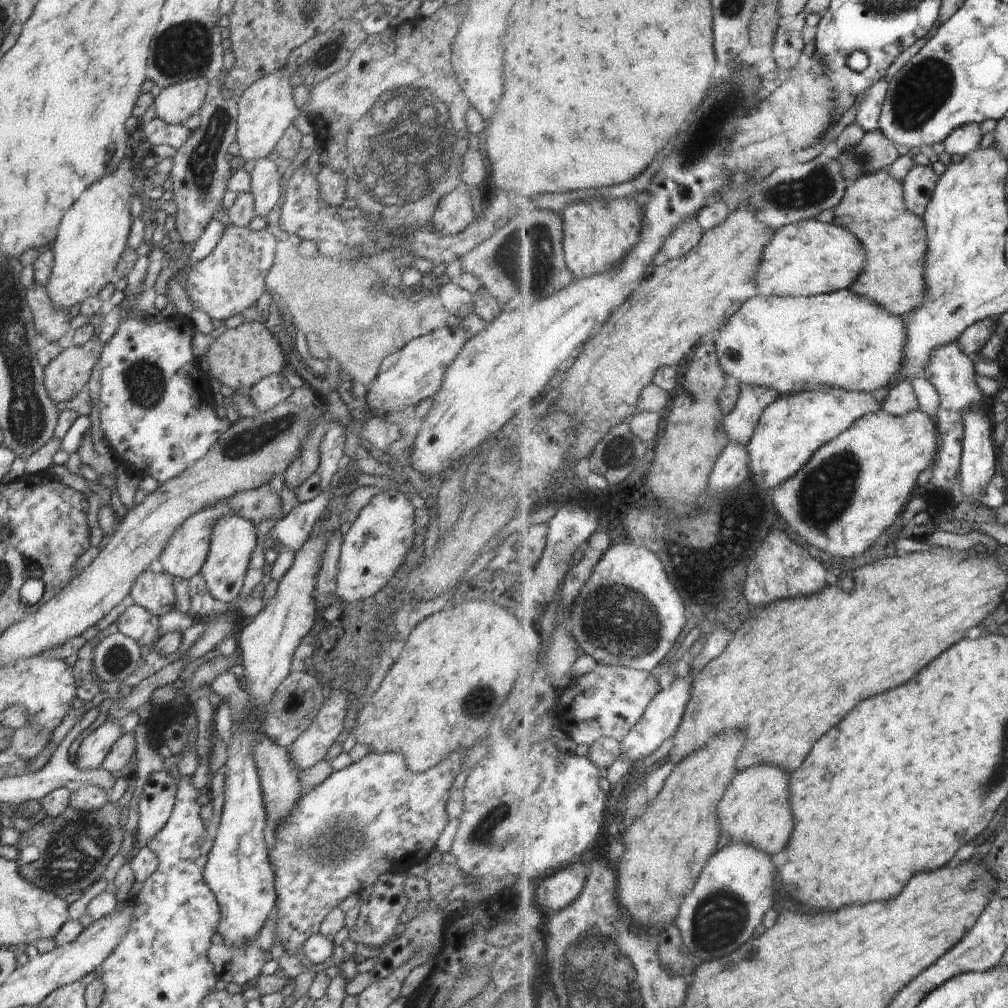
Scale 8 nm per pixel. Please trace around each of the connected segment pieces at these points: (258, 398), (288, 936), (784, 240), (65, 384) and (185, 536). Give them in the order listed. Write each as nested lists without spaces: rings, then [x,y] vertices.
[[[273,374],[257,382],[248,392],[252,404],[261,413],[286,401],[294,389],[285,376]]]
[[[464,750],[454,752],[454,756],[448,756],[448,758],[442,760],[440,764],[436,764],[436,766],[422,773],[410,772],[410,768],[406,766],[404,756],[398,754],[398,752],[384,752],[382,754],[378,754],[378,752],[369,752],[364,758],[358,760],[358,762],[353,762],[339,771],[334,771],[322,783],[316,785],[308,792],[308,794],[301,795],[300,800],[298,800],[298,806],[294,808],[294,814],[292,814],[286,822],[278,824],[276,828],[274,828],[274,822],[271,822],[271,824],[268,823],[265,830],[265,841],[268,847],[270,868],[274,875],[274,890],[276,893],[276,905],[271,916],[276,918],[274,944],[281,943],[283,945],[284,950],[282,956],[296,956],[300,950],[302,950],[306,940],[313,934],[319,932],[322,920],[324,920],[333,909],[338,908],[351,893],[359,895],[360,892],[368,888],[368,886],[373,886],[378,878],[386,874],[386,872],[406,872],[413,865],[425,862],[430,855],[429,853],[434,849],[436,850],[438,839],[451,820],[446,812],[446,804],[450,795],[452,795],[451,790],[453,788],[453,782],[456,776],[460,774],[462,763],[465,761],[466,754],[462,754],[462,752],[464,752]]]
[[[818,219],[785,226],[766,248],[762,272],[758,272],[760,295],[816,296],[851,289],[866,272],[869,253],[862,240],[846,226]]]
[[[96,336],[82,346],[69,341],[65,344],[64,350],[43,368],[46,394],[58,404],[71,400],[86,388],[103,349]]]
[[[216,503],[214,506],[196,512],[184,524],[180,524],[180,528],[174,532],[174,536],[170,536],[170,540],[166,542],[166,548],[162,550],[162,554],[159,556],[162,570],[170,577],[182,579],[189,579],[200,573],[204,562],[206,562],[210,548],[210,536],[214,532],[214,526],[224,516],[236,516],[236,512],[232,512],[226,504]]]

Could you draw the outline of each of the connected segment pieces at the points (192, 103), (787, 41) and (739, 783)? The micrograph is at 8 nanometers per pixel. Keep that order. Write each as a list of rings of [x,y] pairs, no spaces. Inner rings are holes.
[[[200,77],[163,88],[153,102],[156,116],[169,125],[182,125],[201,110],[207,90],[207,79]]]
[[[802,12],[796,19],[789,19],[781,25],[773,47],[773,57],[782,70],[795,70],[800,65],[806,42],[804,42],[804,28],[807,28],[808,14]]]
[[[758,764],[738,773],[718,809],[722,828],[728,832],[731,840],[756,844],[758,848],[762,848],[762,852],[770,852],[770,856],[778,860],[778,866],[782,866],[786,862],[786,848],[794,832],[794,814],[790,808],[790,794],[794,794],[793,784],[793,773],[786,768],[780,768],[778,764]]]

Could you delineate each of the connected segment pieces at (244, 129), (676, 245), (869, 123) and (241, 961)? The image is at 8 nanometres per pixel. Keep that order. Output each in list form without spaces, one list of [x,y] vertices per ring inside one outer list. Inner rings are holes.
[[[288,68],[274,70],[270,74],[260,76],[237,98],[237,142],[239,144],[239,154],[248,162],[262,160],[275,150],[276,144],[286,128],[299,116],[300,110],[294,104],[290,77],[292,72]]]
[[[695,215],[687,219],[678,230],[665,242],[664,252],[671,260],[684,258],[702,242],[705,231],[700,220]]]
[[[888,78],[880,80],[865,92],[866,96],[858,104],[857,121],[866,132],[881,130],[882,111],[890,92],[890,86],[891,83],[888,83]]]
[[[255,940],[242,946],[212,945],[206,954],[214,967],[217,980],[226,984],[248,987],[262,972],[262,966],[272,959],[270,952],[262,952]]]

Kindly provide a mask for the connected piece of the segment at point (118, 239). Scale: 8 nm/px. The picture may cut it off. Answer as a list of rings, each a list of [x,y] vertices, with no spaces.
[[[124,156],[110,176],[92,184],[62,217],[51,246],[54,257],[52,274],[45,286],[51,301],[49,308],[69,310],[90,296],[97,296],[106,285],[119,279],[116,266],[127,247],[132,226],[130,199],[135,193],[135,178],[134,168]]]

